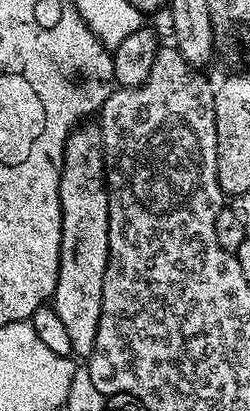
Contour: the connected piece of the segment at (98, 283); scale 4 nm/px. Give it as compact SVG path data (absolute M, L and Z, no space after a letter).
M82 123L70 134L62 156L60 175L62 238L58 282L52 306L68 331L75 358L89 358L94 352L96 327L100 323L100 303L104 291L104 271L108 263L108 191L106 189L106 156L102 146L102 127Z

